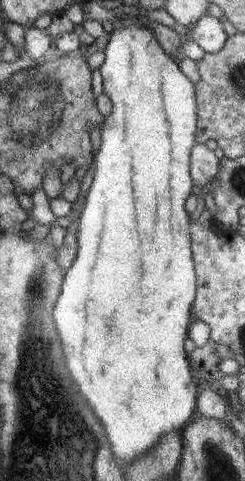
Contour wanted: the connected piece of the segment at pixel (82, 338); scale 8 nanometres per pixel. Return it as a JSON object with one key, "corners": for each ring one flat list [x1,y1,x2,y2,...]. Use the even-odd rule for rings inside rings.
{"corners":[[125,18,125,20,122,20,122,19,121,19,121,20,117,20,117,19,116,19,116,21,114,21,114,23,115,23,115,24,114,24,114,25,115,25,115,26,114,26,114,30,113,30,113,31,112,31,112,33,113,33,113,34,111,34,111,39,110,39,110,40,109,40,109,42,107,42,107,48,105,48,105,51,104,51,104,53,105,53,105,62,104,62,104,64,103,64,103,65,102,65,102,66,101,66,101,68,100,68,100,71,101,71,101,76,102,76,102,77,103,77,103,91,104,91,104,92,105,92,105,94,107,94,107,97,108,97,108,98,109,98,109,99,110,99,110,100,111,100,111,103,112,103,112,108,113,108,113,110,111,110,111,114,109,114,109,115,108,115,108,116,105,116,105,117,104,117,104,120,103,120,103,123,102,123,102,125,101,125,101,126,100,126,100,129,101,129,101,130,100,130,100,138,101,138,101,142,100,142,100,146,99,146,99,149,98,149,98,151,97,151,97,154,95,154,95,156,94,156,94,161,95,161,95,172,94,172,94,174,93,174,93,180,92,180,92,183,91,183,91,186,90,186,90,188,89,188,89,192,88,192,88,194,87,194,87,197,86,197,86,198,85,198,85,202,84,202,84,204,83,204,83,205,82,205,82,206,81,206,81,210,80,210,80,216,79,216,79,218,78,218,78,222,77,222,77,223,78,223,78,224,77,224,77,225,76,225,76,227,77,227,77,232,76,232,76,236,77,236,77,246,78,246,78,247,79,247,79,248,77,248,77,256,76,256,76,257,75,257,75,260,74,260,74,262,73,262,73,264,71,264,71,267,70,267,70,268,69,268,69,269,67,269,67,270,65,270,65,274,64,274,64,278,63,278,63,283,62,283,62,286,61,286,61,293,60,293,60,294,61,294,61,296,59,296,59,298,57,298,57,303,56,303,56,304,55,304,55,307,54,307,54,308,53,308,53,315,52,315,52,316,53,316,53,320,55,320,55,326,57,326,57,334,59,334,59,336,61,336,61,344,63,344,63,356,65,356,65,362,67,362,67,368,69,368,69,372,71,372,71,378,73,378,73,380,75,380,75,384,77,384,77,386,79,386,79,392,81,392,81,394,83,394,83,396,85,396,85,400,87,400,87,404,89,404,89,406,91,406,91,408,93,408,93,412,95,412,95,416,97,416,97,418,99,418,99,420,101,420,101,424,103,424,103,428,105,428,105,432,107,432,107,438,109,438,109,442,111,442,111,448,113,448,113,452,115,452,115,456,117,456,117,458,119,458,119,460,121,460,121,462,123,462,123,464,125,464,125,462,131,462,131,460,135,460,135,458,137,458,137,456,139,456,139,458,141,458,141,456,145,456,145,454,147,454,147,452,151,452,151,450,153,450,153,448,155,448,155,446,157,446,157,444,159,444,159,440,163,440,163,438,167,438,167,436,169,436,169,434,173,434,173,432,177,432,177,434,181,434,181,432,182,432,182,430,183,430,183,429,184,429,184,428,185,428,185,426,187,426,187,424,189,424,189,421,190,421,190,420,191,420,191,418,192,418,192,417,193,417,193,416,194,416,194,415,195,415,195,414,196,414,196,413,197,413,197,409,196,409,196,404,197,404,197,402,196,402,196,400,197,400,197,396,198,396,198,392,197,392,197,391,196,391,196,386,197,386,197,384,196,384,196,383,195,383,195,382,194,382,194,380,193,380,193,379,192,379,192,377,191,377,191,370,190,370,190,367,189,367,189,360,188,360,188,356,187,356,187,354,186,354,186,351,185,351,185,348,184,348,184,346,183,346,183,342,185,342,185,340,187,340,187,328,189,328,189,324,190,324,190,323,192,323,192,322,193,322,193,316,192,316,192,314,191,314,191,306,193,306,193,300,195,300,195,296,196,296,196,292,195,292,195,288,196,288,196,273,195,273,195,266,194,266,194,261,193,261,193,254,191,254,191,238,189,238,189,222,191,222,191,220,189,220,189,214,187,214,187,212,185,212,185,200,187,200,187,196,189,196,189,194,192,194,192,193,194,193,194,191,195,191,195,190,196,190,196,185,195,185,195,183,194,183,194,181,193,181,193,180,191,180,191,176,189,176,189,168,190,168,190,166,189,166,189,162,190,162,190,158,189,158,189,154,191,154,191,148,193,148,193,144,195,144,195,142,196,142,196,140,195,140,195,132,196,132,196,131,197,131,197,108,196,108,196,102,195,102,195,86,193,86,193,84,192,84,192,83,191,83,191,82,189,82,189,80,187,80,187,78,186,78,186,77,185,77,185,74,183,74,183,72,181,72,181,70,180,70,180,69,179,69,179,68,178,68,178,66,177,66,177,64,176,64,176,61,175,61,175,59,174,59,174,58,171,58,171,57,170,57,170,56,169,56,169,55,167,55,167,54,166,54,166,53,165,53,165,52,164,52,164,51,163,51,163,50,162,50,162,49,161,49,161,46,159,46,159,44,157,44,157,40,155,40,155,36,153,36,153,34,151,34,151,32,149,32,149,30,147,30,147,28,145,28,145,26,143,26,143,24,141,24,141,22,139,22,139,19,144,19,144,18,138,18,138,19,135,19,135,20,133,20,133,18]]}

